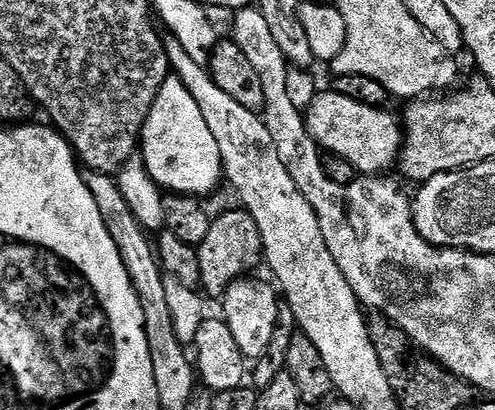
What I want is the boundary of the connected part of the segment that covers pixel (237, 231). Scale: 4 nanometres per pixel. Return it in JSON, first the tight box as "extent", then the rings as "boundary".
{"extent":[196,207,263,298],"boundary":[[[243,207],[229,209],[226,213],[216,214],[211,223],[211,231],[207,231],[207,239],[196,246],[199,255],[199,275],[201,289],[206,298],[224,298],[227,287],[231,283],[242,280],[253,268],[263,261],[263,239],[259,235],[259,227],[255,227],[255,219]]]}

